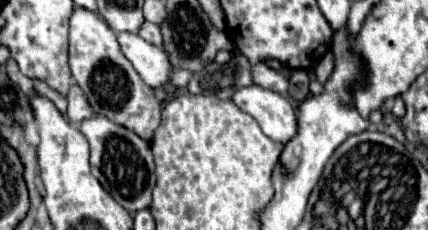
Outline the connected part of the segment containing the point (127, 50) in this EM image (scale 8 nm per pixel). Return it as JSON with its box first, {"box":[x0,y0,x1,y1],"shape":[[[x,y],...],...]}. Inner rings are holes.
{"box":[117,32,173,88],"shape":[[[119,32],[117,42],[121,46],[121,52],[133,64],[145,84],[149,84],[151,88],[163,88],[167,84],[173,68],[161,48],[149,44],[147,40],[141,40],[139,34],[131,32]]]}

